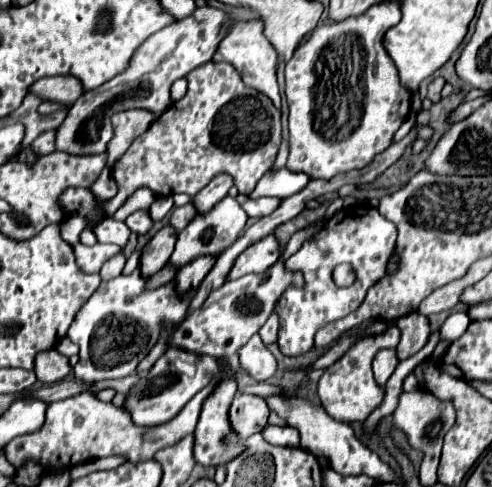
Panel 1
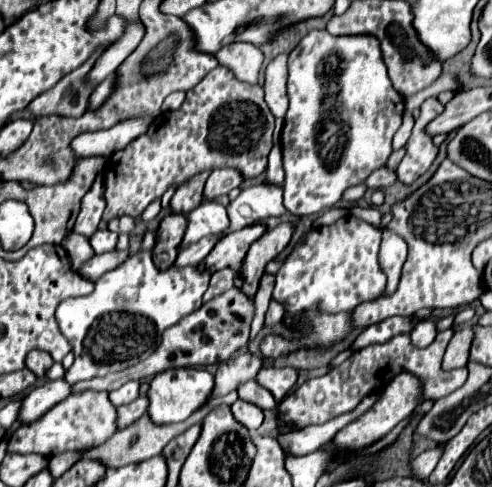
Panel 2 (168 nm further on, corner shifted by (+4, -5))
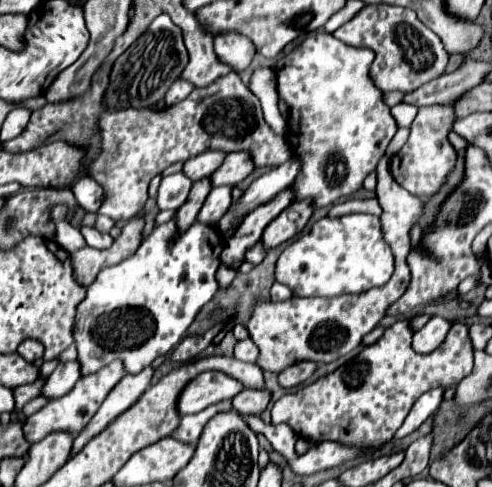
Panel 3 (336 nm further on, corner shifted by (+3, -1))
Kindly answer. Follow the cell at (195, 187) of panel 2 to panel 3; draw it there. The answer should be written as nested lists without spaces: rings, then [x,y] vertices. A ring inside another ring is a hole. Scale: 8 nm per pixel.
[[[207,150],[205,154],[199,154],[197,158],[189,158],[187,162],[185,162],[185,166],[183,166],[183,172],[193,180],[193,182],[197,182],[197,180],[201,180],[201,178],[207,178],[207,176],[211,176],[221,164],[223,164],[223,160],[225,160],[225,152],[217,152],[217,150]]]

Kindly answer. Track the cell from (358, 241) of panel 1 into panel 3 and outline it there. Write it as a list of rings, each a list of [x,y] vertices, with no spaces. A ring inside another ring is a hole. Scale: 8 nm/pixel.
[[[345,214],[339,218],[321,218],[313,224],[313,228],[291,242],[277,260],[275,278],[289,286],[295,296],[339,296],[339,294],[359,294],[375,286],[383,286],[389,282],[393,274],[393,254],[389,244],[383,238],[381,220],[371,214]]]

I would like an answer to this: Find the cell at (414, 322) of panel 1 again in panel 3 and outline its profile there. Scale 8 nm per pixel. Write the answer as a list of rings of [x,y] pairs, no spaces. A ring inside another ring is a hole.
[[[433,316],[421,330],[415,332],[413,350],[419,354],[429,354],[429,352],[437,350],[441,346],[441,342],[445,340],[449,328],[451,328],[449,320],[445,320],[441,316]]]

